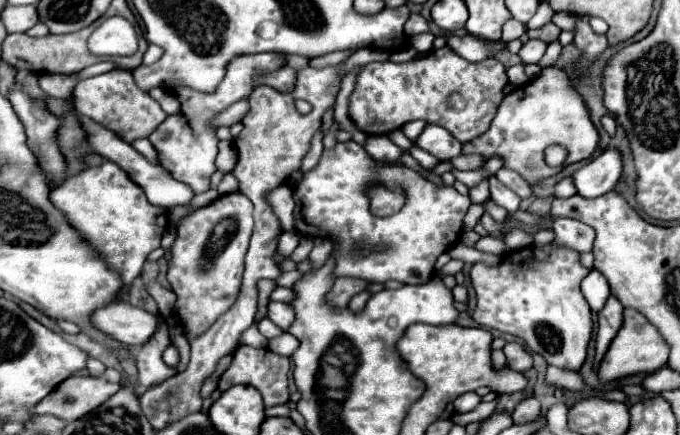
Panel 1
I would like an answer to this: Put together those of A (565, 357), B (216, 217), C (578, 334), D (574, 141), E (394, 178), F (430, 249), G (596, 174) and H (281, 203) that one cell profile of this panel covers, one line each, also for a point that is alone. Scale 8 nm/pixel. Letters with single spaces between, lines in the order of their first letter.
A C
B
D
E F
G
H

